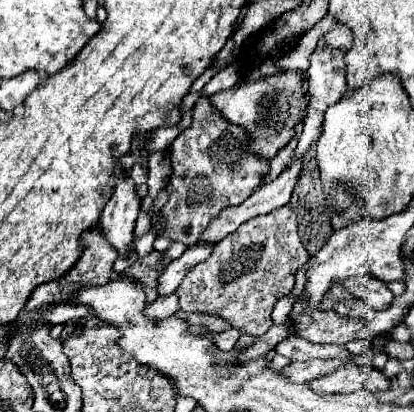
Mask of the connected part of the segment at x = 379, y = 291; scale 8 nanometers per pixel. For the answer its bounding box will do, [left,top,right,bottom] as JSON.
[341,276,395,310]

